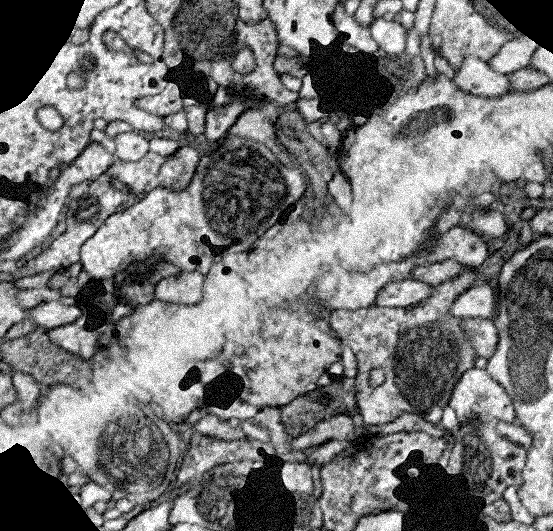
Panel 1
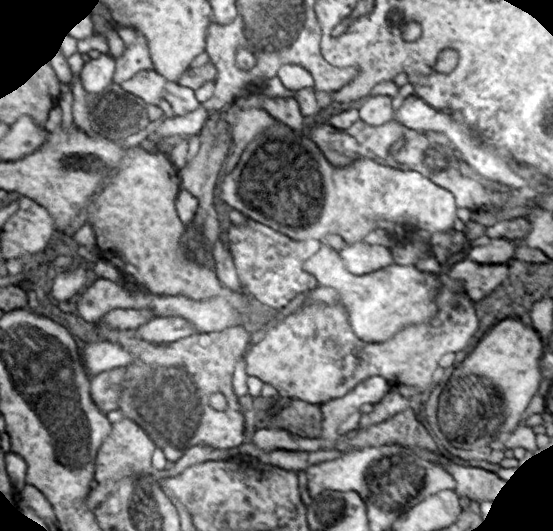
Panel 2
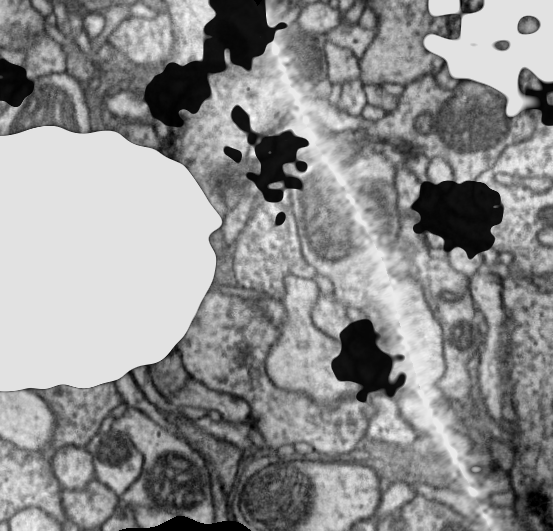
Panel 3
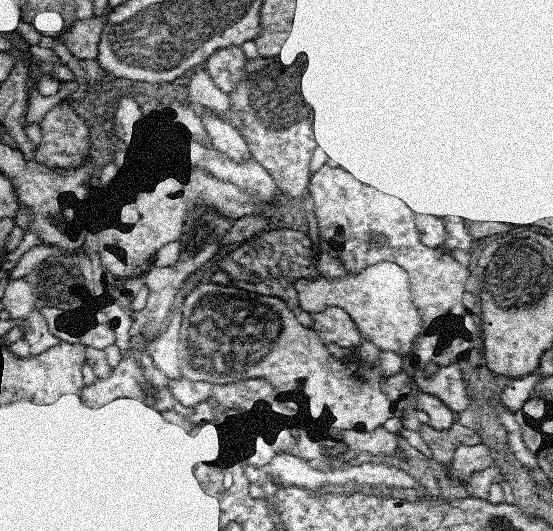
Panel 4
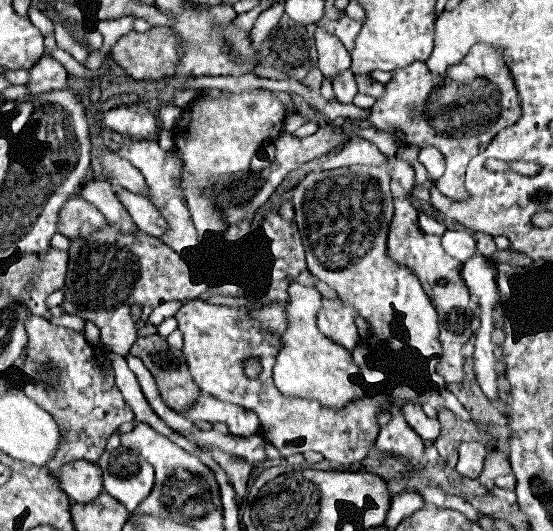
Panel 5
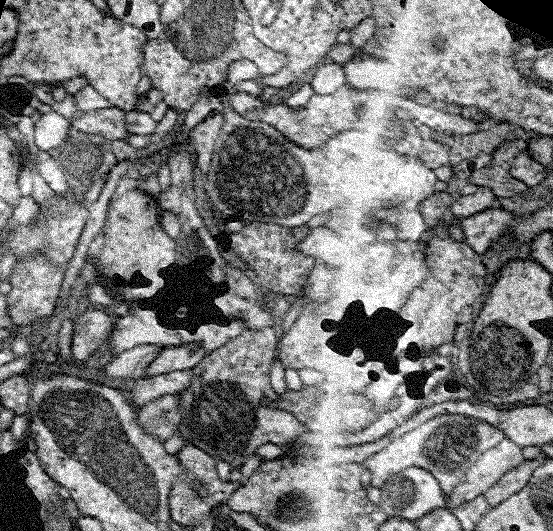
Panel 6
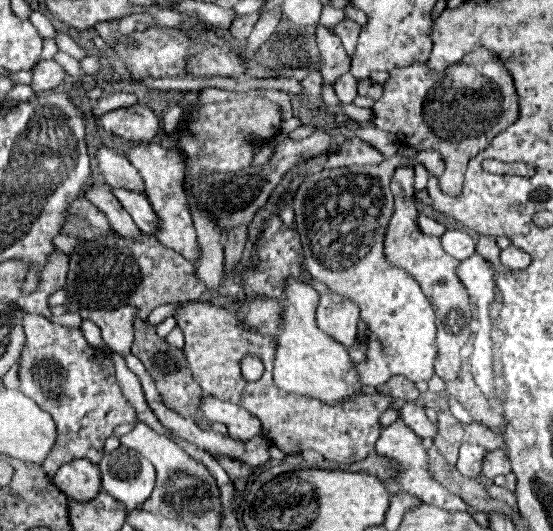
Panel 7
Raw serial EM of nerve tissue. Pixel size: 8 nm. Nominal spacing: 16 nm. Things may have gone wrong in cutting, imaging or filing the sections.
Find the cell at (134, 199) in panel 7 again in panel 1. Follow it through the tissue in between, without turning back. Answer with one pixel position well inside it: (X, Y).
(395, 294)

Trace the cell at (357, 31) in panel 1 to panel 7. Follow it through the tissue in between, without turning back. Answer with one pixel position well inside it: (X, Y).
(347, 30)

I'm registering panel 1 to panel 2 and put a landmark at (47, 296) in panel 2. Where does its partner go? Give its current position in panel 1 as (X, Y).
(512, 230)

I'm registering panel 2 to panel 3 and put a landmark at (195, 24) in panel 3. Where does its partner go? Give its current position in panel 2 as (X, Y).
(47, 181)

